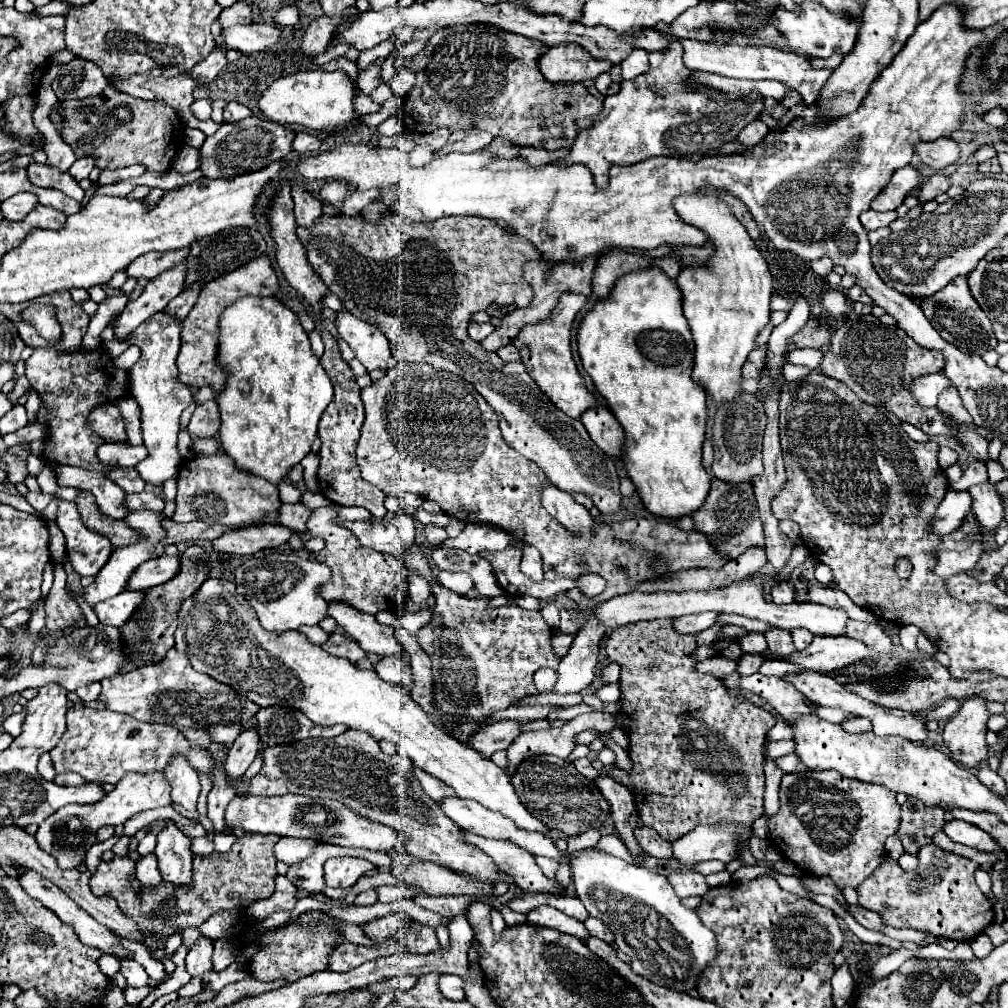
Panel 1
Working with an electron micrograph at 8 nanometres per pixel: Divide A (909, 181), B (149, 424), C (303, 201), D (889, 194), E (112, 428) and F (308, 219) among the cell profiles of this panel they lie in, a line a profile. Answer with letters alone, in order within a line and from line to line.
A D
B
C F
E

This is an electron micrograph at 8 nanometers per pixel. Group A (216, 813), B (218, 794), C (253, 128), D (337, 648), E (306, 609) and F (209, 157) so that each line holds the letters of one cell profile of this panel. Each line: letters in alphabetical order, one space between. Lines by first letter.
A B
C F
D
E

